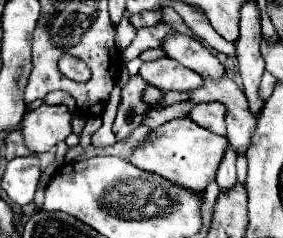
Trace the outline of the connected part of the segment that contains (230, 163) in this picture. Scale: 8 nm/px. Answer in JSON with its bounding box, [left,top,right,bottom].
[216,148,236,192]

